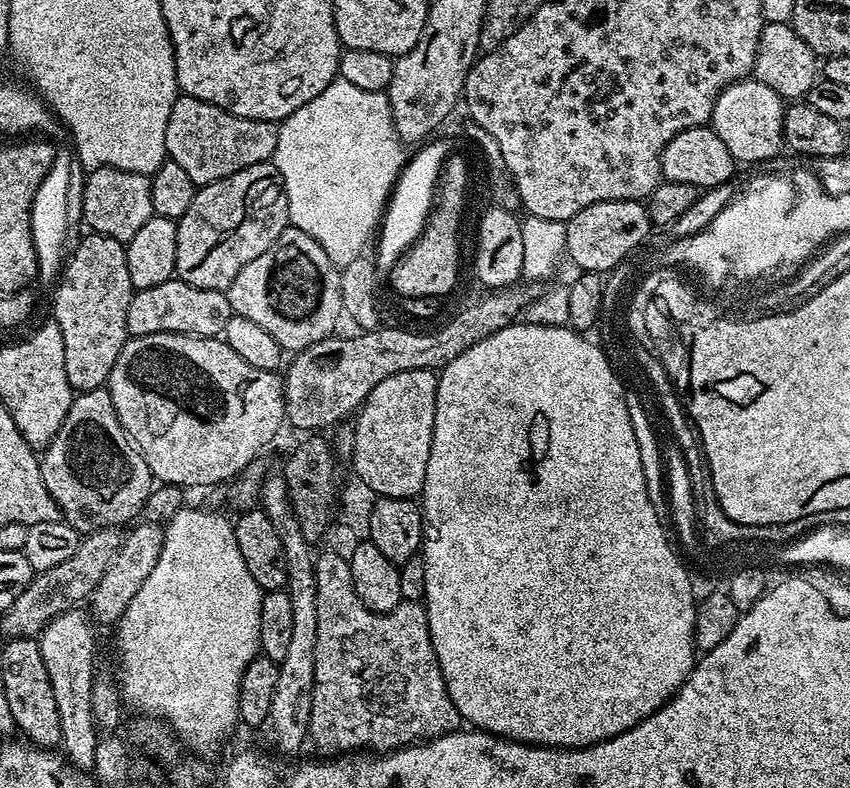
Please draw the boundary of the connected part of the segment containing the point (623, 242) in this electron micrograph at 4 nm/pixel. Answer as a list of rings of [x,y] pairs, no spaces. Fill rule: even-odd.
[[[611,200],[594,202],[586,210],[578,210],[574,218],[565,223],[565,248],[567,259],[577,264],[580,272],[607,274],[612,268],[635,253],[650,233],[648,210],[638,200]]]

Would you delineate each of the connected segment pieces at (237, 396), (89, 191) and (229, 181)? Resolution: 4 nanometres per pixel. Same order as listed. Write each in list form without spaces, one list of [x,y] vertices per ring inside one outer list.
[[[159,332],[158,334],[146,334],[145,336],[134,336],[125,342],[114,366],[108,375],[106,385],[110,398],[114,402],[114,410],[122,422],[128,439],[139,448],[150,466],[153,477],[160,484],[177,484],[180,488],[191,490],[191,488],[204,488],[207,484],[220,484],[223,480],[239,477],[249,464],[257,463],[260,451],[275,438],[280,432],[280,427],[285,427],[286,417],[284,415],[284,381],[276,372],[258,370],[250,366],[250,362],[238,358],[234,350],[225,344],[223,339],[209,338],[183,332]]]
[[[117,168],[91,169],[84,178],[84,193],[82,194],[83,223],[87,227],[89,224],[92,227],[89,229],[95,235],[109,236],[117,240],[118,243],[127,245],[128,240],[134,238],[134,234],[138,234],[138,230],[142,230],[142,226],[146,226],[146,222],[154,214],[150,200],[151,186],[151,179],[142,172],[127,172],[126,170],[118,170]]]
[[[275,163],[255,164],[254,166],[246,166],[246,170],[238,170],[238,174],[230,174],[230,178],[222,178],[213,184],[205,184],[197,191],[194,202],[190,202],[190,210],[186,210],[183,221],[177,223],[176,226],[176,276],[179,277],[186,272],[190,272],[192,268],[196,268],[196,264],[204,258],[204,242],[212,242],[212,240],[220,240],[220,246],[224,244],[224,232],[186,232],[190,230],[192,224],[208,224],[208,218],[214,220],[226,220],[226,226],[234,226],[236,224],[236,204],[234,200],[242,202],[240,190],[244,188],[252,188],[250,194],[262,196],[262,204],[264,198],[268,196],[268,204],[274,202],[278,208],[282,208],[282,204],[288,204],[286,198],[286,190],[284,189],[284,179]]]

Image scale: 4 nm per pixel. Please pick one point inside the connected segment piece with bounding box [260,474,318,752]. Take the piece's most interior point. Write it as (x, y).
(290, 709)

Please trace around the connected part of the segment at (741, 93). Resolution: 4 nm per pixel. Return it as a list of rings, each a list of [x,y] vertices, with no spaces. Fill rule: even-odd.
[[[745,78],[726,86],[714,102],[710,127],[726,142],[726,150],[737,162],[752,164],[755,160],[768,160],[776,147],[784,144],[785,101],[770,86],[762,86],[754,78]]]

